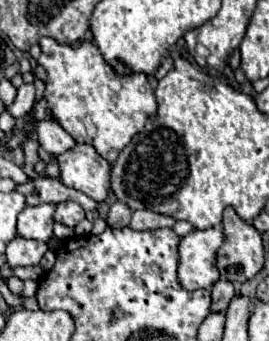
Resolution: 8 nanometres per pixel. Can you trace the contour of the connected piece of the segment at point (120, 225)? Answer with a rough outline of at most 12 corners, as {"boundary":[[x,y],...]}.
{"boundary":[[122,201],[110,207],[106,223],[112,229],[128,227],[132,211]]}

